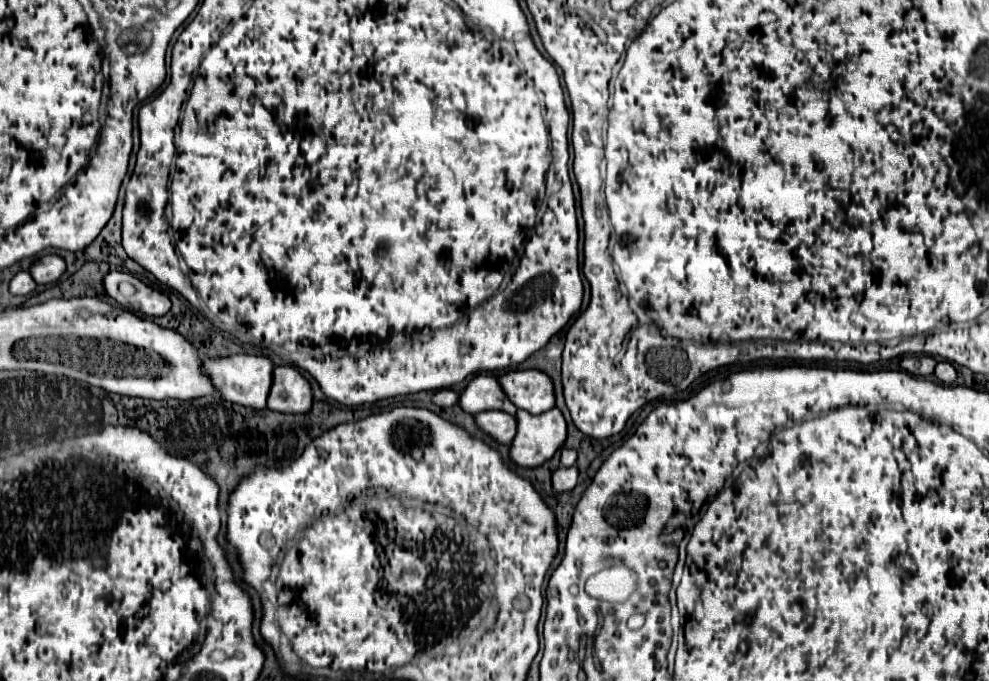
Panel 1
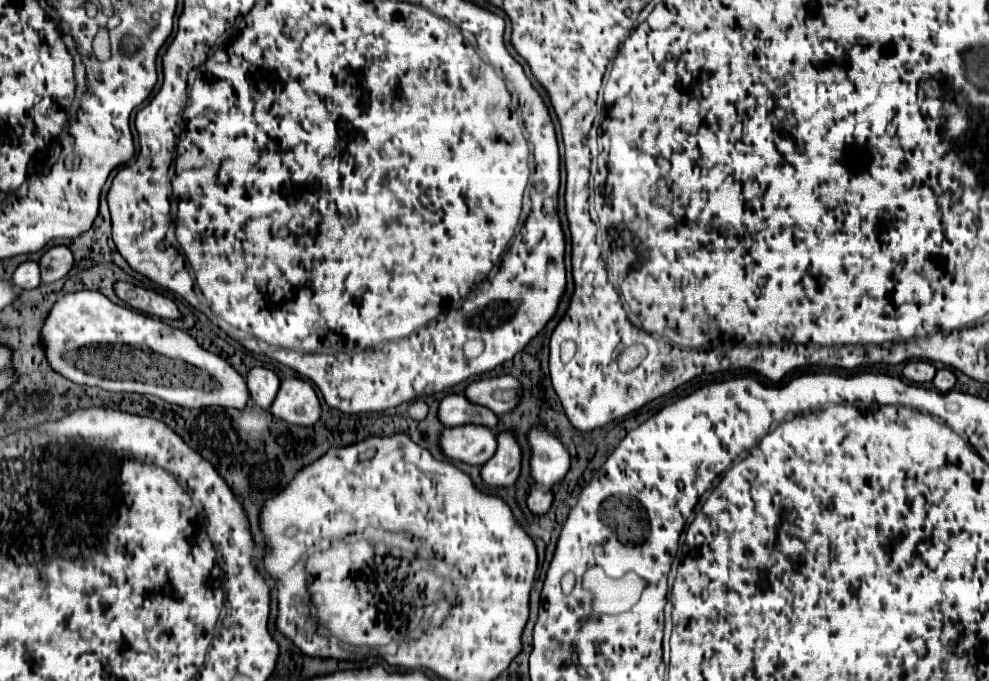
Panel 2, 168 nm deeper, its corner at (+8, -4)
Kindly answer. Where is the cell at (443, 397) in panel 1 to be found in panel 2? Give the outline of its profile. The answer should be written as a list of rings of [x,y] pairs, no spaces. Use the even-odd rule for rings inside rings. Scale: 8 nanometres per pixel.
[[[417,400],[417,402],[409,404],[407,414],[409,414],[409,418],[413,418],[413,420],[423,420],[423,418],[427,416],[427,404],[421,402],[421,400]]]

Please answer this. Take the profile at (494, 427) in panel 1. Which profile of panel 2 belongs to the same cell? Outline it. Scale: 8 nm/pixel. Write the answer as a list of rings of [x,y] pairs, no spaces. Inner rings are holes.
[[[457,426],[443,428],[439,434],[439,448],[449,460],[471,466],[485,464],[497,450],[497,440],[485,426]]]

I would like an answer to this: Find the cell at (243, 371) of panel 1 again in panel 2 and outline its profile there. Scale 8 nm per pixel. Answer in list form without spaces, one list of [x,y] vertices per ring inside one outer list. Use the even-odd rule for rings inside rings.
[[[257,366],[247,374],[247,384],[249,384],[251,396],[253,396],[253,404],[267,410],[277,396],[281,380],[273,370]]]

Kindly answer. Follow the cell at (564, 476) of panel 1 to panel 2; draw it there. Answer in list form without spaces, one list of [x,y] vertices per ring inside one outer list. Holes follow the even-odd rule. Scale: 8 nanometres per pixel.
[[[535,488],[529,492],[527,496],[527,508],[541,516],[541,514],[547,514],[549,508],[551,508],[551,502],[553,502],[553,494],[549,490],[541,490],[541,488]]]

